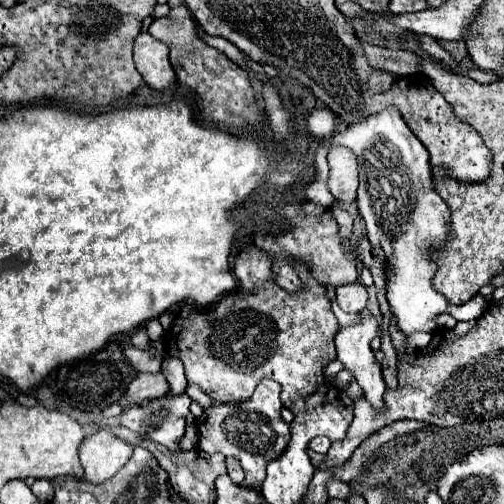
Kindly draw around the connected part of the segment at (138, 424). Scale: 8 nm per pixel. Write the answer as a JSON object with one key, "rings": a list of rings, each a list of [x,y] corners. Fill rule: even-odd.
{"rings":[[[164,395],[126,409],[120,415],[120,425],[128,427],[142,439],[150,439],[168,449],[176,449],[176,441],[184,435],[186,415],[192,399],[182,395]]]}

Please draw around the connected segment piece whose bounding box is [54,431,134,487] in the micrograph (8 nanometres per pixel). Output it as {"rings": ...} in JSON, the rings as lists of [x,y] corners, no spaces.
{"rings":[[[98,431],[86,437],[80,445],[80,463],[84,467],[82,479],[68,475],[56,477],[54,487],[62,487],[68,481],[88,481],[88,483],[104,483],[114,473],[118,473],[132,455],[132,445],[114,437],[110,431]]]}

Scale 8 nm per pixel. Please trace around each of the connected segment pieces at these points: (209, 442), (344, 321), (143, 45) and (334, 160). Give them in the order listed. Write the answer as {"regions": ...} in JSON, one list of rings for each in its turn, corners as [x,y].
{"regions":[[[[266,377],[258,383],[256,391],[246,401],[206,407],[200,421],[196,419],[196,427],[198,427],[198,433],[200,433],[198,447],[206,453],[220,451],[222,455],[236,457],[240,461],[244,473],[246,473],[246,485],[250,485],[250,487],[260,487],[260,483],[264,481],[264,475],[266,475],[266,465],[270,461],[274,461],[278,457],[278,451],[284,451],[288,441],[290,441],[290,425],[284,423],[282,417],[280,417],[280,385],[274,379],[266,379]]],[[[336,298],[331,301],[331,309],[334,315],[336,315],[336,319],[338,319],[338,323],[340,323],[342,327],[346,327],[346,325],[352,325],[352,323],[358,323],[362,315],[368,315],[368,313],[370,313],[368,309],[364,309],[362,313],[354,313],[354,315],[348,315],[348,313],[344,313],[344,311],[340,309],[336,301]]],[[[140,33],[134,43],[134,63],[146,85],[158,91],[168,89],[176,75],[168,61],[168,47],[150,33]]],[[[334,145],[330,147],[328,163],[330,163],[330,179],[328,179],[330,193],[334,195],[336,201],[352,203],[356,199],[356,183],[358,183],[356,155],[342,145]]]]}

